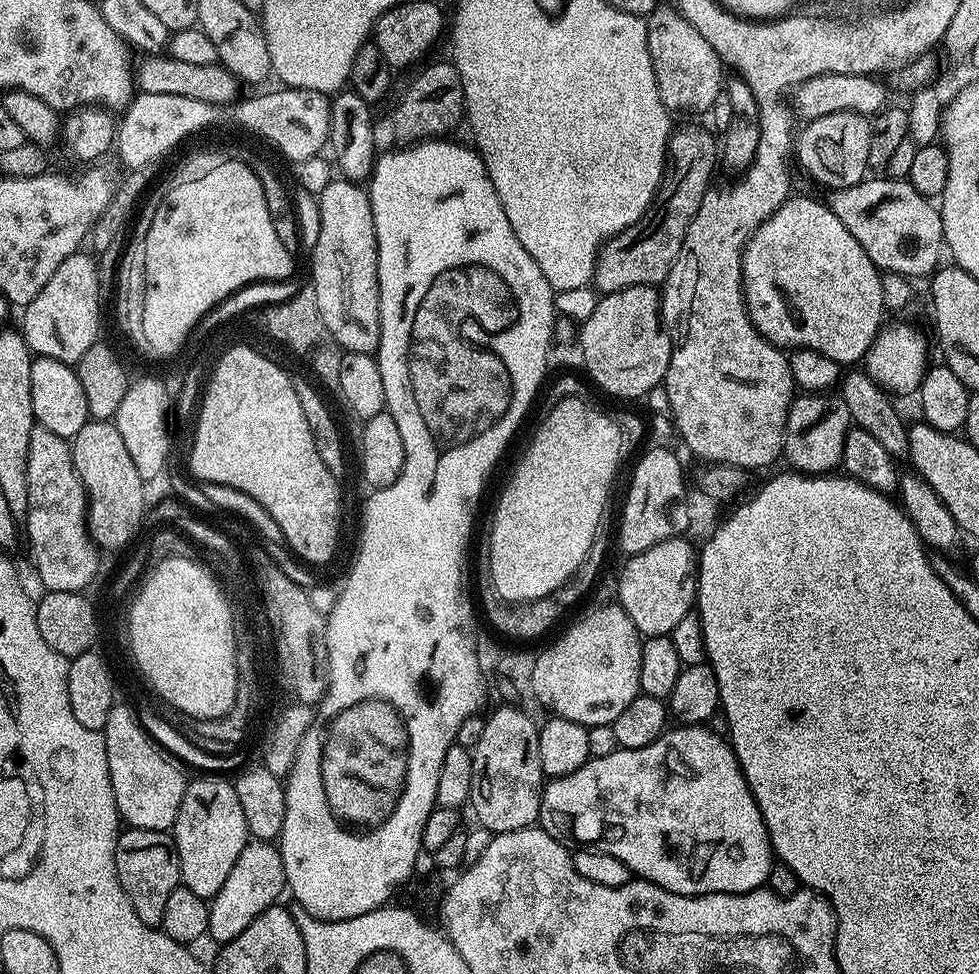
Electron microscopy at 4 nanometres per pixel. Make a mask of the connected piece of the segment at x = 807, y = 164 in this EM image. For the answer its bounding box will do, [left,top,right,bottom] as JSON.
[798,112,871,190]

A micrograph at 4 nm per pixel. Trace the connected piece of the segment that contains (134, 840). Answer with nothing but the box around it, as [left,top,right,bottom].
[116,827,181,926]

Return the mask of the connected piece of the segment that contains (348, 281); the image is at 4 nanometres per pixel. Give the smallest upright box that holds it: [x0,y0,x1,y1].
[310,178,382,352]

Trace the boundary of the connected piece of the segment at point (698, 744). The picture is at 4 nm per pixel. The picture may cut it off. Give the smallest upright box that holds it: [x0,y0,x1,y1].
[539,726,774,896]

